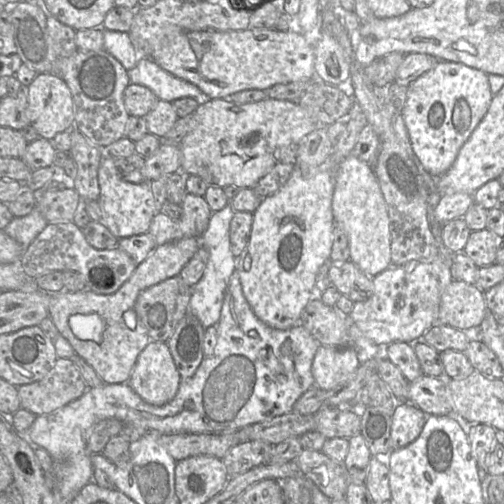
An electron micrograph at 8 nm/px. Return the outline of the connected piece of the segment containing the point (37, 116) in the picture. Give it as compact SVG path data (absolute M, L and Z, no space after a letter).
M51 73L37 74L26 88L27 117L40 138L52 140L74 126L74 105L65 81Z

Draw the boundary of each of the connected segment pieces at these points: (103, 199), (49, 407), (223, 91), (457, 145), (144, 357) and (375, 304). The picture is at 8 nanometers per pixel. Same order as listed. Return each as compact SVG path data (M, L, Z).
M102 151L101 163L98 170L98 183L100 195L98 198L102 210L100 223L118 239L128 238L133 235L147 233L155 212L155 201L151 190L150 181L130 183L123 179L121 171L115 164L115 159L104 155Z
M57 358L53 367L43 378L17 387L20 407L35 415L50 413L78 399L87 389L77 365L68 358Z
M247 28L180 33L165 47L155 51L151 59L215 99L243 90L264 90L276 84L310 81L315 74L314 55L314 46L301 33L275 28Z
M439 61L434 68L408 85L406 101L401 115L413 151L432 177L436 179L451 168L461 147L487 113L492 98L488 74L457 62Z
M150 342L139 354L128 384L146 403L162 406L176 395L181 376L166 342Z
M410 261L400 266L389 266L372 277L373 294L362 302L354 303L349 314L349 336L360 356L383 357L382 348L395 343L415 344L438 318L441 294L453 281L450 262Z

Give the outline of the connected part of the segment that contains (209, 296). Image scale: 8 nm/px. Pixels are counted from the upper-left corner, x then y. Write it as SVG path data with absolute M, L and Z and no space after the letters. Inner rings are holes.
M229 204L218 212L212 212L208 228L198 238L199 247L203 247L208 251L209 259L203 276L192 286L189 311L199 319L204 328L218 323L230 277L236 270L235 256L231 252L229 239L230 222L234 214L235 211Z

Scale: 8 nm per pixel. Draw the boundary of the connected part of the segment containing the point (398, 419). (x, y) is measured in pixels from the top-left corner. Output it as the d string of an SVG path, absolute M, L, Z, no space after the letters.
M399 402L391 415L391 450L401 449L412 443L420 435L426 418L426 414L415 405Z

